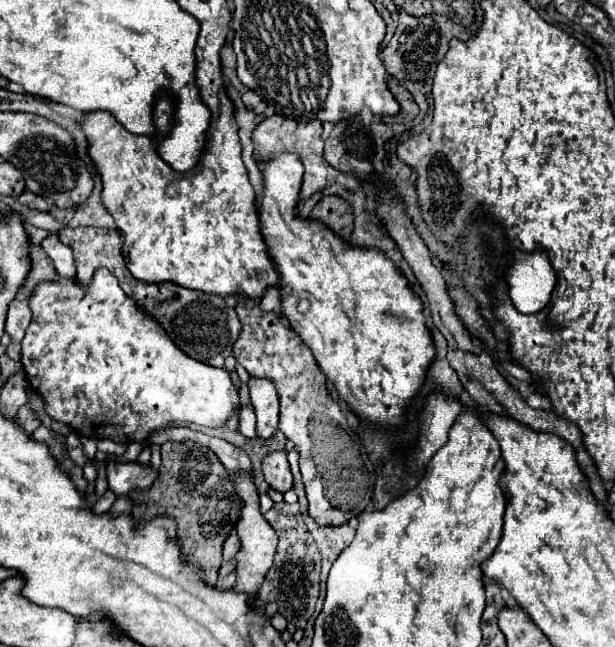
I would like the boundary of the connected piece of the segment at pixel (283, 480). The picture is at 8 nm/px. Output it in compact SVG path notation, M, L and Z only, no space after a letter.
M273 451L263 459L263 475L265 481L281 493L287 493L289 489L293 489L293 475L287 463L287 451Z

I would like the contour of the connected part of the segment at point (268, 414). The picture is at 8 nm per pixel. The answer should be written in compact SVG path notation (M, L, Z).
M249 379L251 403L257 415L257 435L269 439L277 431L279 423L279 395L271 381L267 379Z

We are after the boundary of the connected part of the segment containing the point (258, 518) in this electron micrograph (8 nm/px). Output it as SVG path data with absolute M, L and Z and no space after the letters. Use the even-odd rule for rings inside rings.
M239 473L239 475L233 475L233 481L235 481L235 489L237 489L237 495L243 499L243 505L241 505L241 515L239 515L239 521L235 525L235 531L241 539L241 551L237 553L237 583L235 583L235 591L239 593L247 593L249 597L255 599L261 583L263 583L263 577L265 573L271 569L273 565L273 557L275 557L275 549L277 549L277 535L273 533L271 525L265 521L265 517L261 515L259 511L259 495L257 495L257 487L255 483L249 479L249 475L245 473Z

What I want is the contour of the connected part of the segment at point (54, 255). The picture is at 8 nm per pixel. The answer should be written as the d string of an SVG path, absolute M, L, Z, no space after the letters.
M55 233L49 235L49 237L41 243L41 247L43 247L45 253L53 259L59 277L65 277L65 279L73 279L73 277L75 277L75 261L73 261L71 249L69 249L67 245L63 245Z

